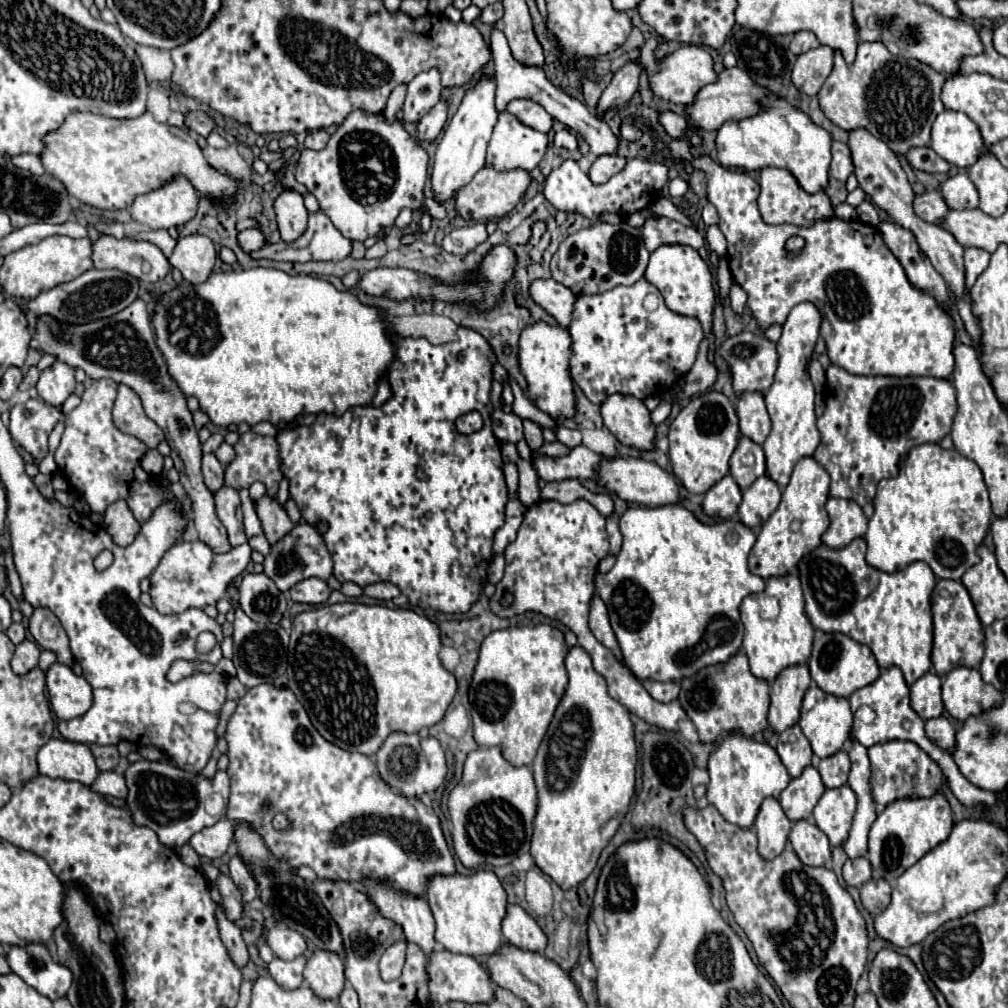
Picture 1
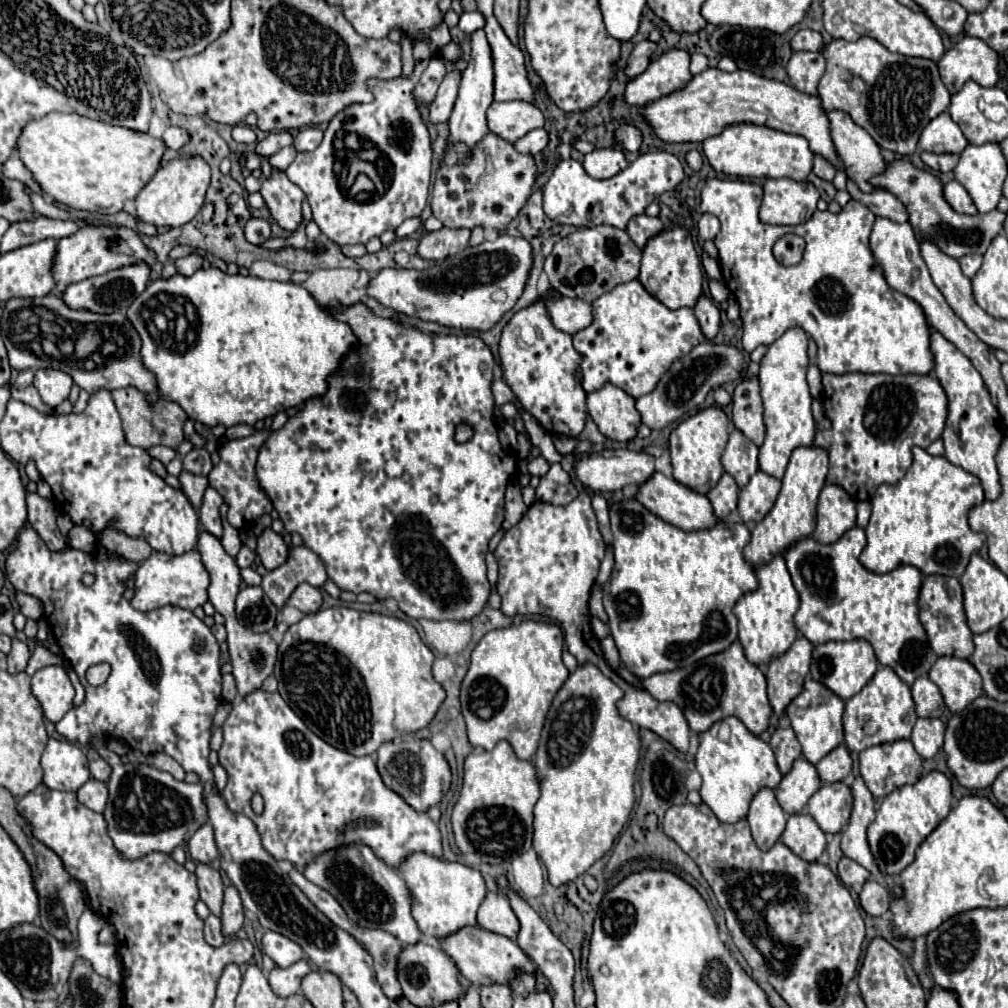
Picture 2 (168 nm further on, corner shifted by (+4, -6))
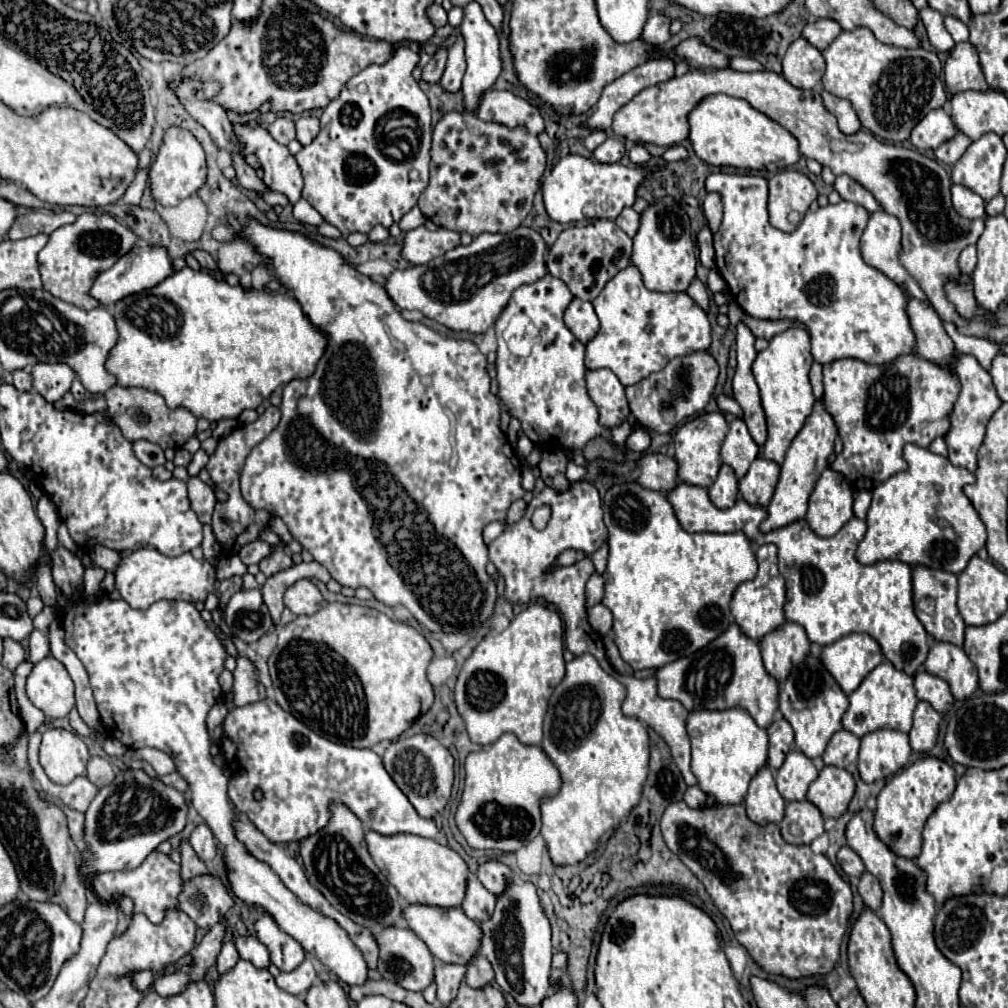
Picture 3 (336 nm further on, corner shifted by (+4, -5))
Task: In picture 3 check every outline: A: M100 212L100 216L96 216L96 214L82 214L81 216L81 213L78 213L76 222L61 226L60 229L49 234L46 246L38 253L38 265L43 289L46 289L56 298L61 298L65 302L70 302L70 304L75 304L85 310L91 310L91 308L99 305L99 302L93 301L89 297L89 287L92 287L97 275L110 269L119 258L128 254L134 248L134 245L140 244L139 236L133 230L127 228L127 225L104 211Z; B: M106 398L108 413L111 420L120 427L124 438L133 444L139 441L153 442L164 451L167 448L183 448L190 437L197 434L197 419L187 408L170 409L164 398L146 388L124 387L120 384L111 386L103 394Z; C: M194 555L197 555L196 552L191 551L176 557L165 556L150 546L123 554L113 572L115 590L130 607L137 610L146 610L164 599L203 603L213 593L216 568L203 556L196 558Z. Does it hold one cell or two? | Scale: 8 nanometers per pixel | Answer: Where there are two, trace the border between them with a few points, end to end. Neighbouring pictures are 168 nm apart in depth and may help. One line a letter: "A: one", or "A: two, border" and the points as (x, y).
A: one
B: one
C: one

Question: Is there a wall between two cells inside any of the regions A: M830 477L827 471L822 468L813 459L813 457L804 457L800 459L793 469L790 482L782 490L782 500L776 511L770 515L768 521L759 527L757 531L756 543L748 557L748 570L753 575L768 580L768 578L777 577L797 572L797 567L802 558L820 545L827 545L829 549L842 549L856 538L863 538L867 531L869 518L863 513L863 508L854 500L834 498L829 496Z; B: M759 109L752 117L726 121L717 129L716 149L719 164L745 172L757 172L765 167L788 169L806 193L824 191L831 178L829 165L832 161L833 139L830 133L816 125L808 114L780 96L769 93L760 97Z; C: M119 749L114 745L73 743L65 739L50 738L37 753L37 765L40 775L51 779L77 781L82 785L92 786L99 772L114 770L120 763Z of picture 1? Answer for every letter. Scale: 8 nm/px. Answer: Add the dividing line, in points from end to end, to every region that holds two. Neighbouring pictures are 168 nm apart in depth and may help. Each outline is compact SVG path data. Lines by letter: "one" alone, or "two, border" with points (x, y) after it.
A: two, border (829, 496), (824, 506), (829, 518), (829, 525), (821, 535), (823, 544)
B: one
C: two, border (89, 744), (89, 750), (94, 757), (99, 771)

